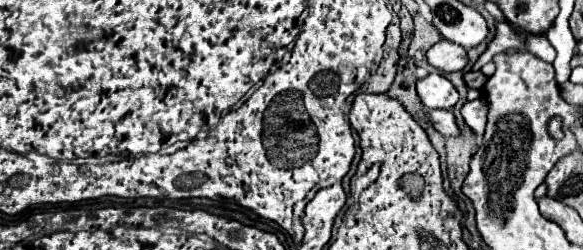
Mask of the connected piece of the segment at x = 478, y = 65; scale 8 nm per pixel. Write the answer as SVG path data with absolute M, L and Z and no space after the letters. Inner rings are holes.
M497 22L497 34L495 38L489 42L487 50L479 56L479 60L473 64L473 70L481 70L487 62L493 60L495 54L499 52L507 52L507 50L523 50L525 42L519 38L519 30L515 30L509 22Z

